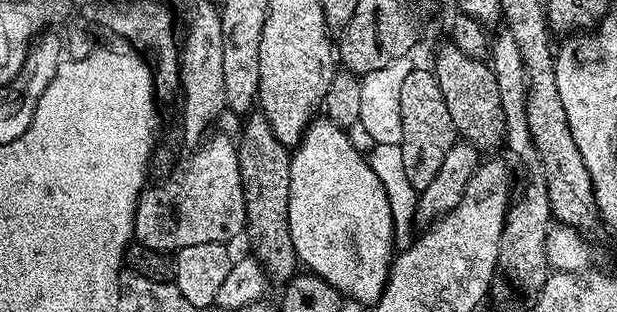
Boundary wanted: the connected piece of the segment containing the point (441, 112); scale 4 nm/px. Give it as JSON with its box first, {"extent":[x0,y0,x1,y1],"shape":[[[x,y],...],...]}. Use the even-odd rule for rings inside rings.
{"extent":[399,66,457,190],"shape":[[[415,66],[412,72],[406,75],[401,89],[401,140],[399,146],[402,153],[402,163],[405,166],[406,177],[412,186],[422,190],[426,186],[429,174],[434,174],[445,158],[449,142],[456,139],[457,133],[453,126],[453,118],[449,118],[449,106],[445,106],[445,98],[441,94],[441,86],[437,82],[434,71]]]}

